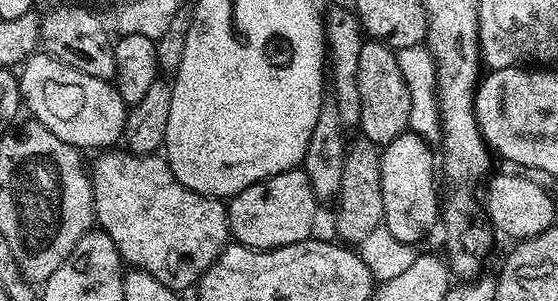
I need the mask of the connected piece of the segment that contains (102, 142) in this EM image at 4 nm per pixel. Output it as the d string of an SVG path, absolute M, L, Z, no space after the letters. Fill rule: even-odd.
M42 50L36 51L23 61L18 78L19 94L26 111L28 108L31 111L28 113L34 119L40 120L46 128L53 130L53 134L57 134L57 138L61 138L61 142L69 142L80 150L88 150L87 148L107 150L118 145L124 139L129 105L123 101L114 83L101 78L93 78L89 74L81 74L81 70L47 55Z

